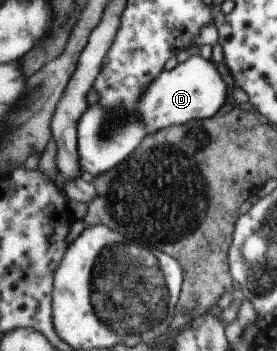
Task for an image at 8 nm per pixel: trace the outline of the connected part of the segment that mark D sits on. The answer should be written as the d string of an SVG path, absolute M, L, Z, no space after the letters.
M192 55L174 69L163 69L159 76L148 84L136 106L147 132L153 134L155 131L181 125L195 118L211 118L217 111L221 111L227 98L227 89L211 60L201 55Z

